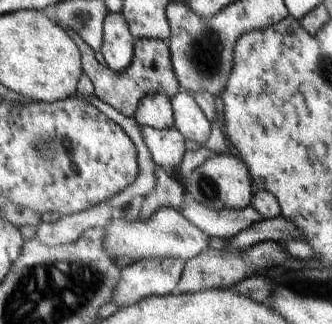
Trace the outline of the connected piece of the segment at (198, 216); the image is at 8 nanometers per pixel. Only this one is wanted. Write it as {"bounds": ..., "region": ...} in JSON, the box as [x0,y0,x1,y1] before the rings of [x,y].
{"bounds":[179,196,263,243],"region":[[[189,196],[184,199],[179,213],[209,237],[216,237],[220,243],[245,231],[250,225],[263,221],[260,213],[250,205],[238,211],[225,208],[218,211],[197,203]]]}

